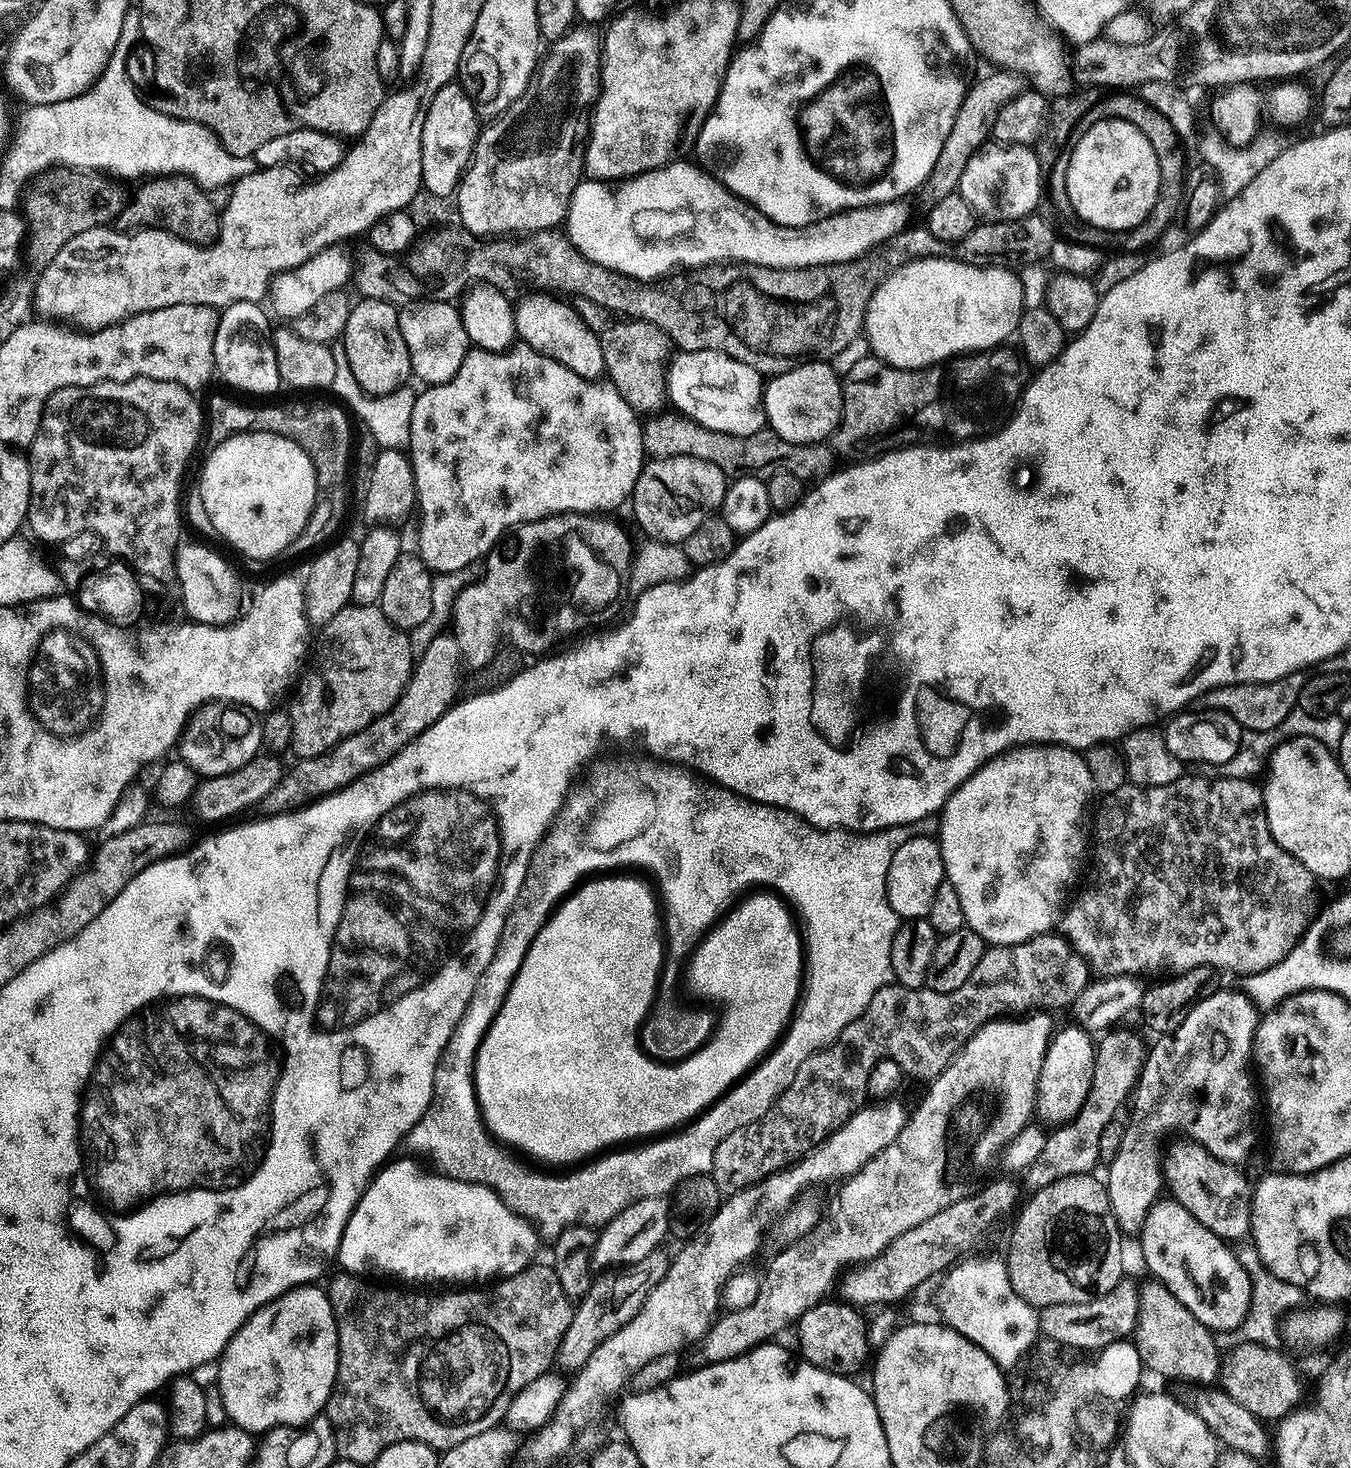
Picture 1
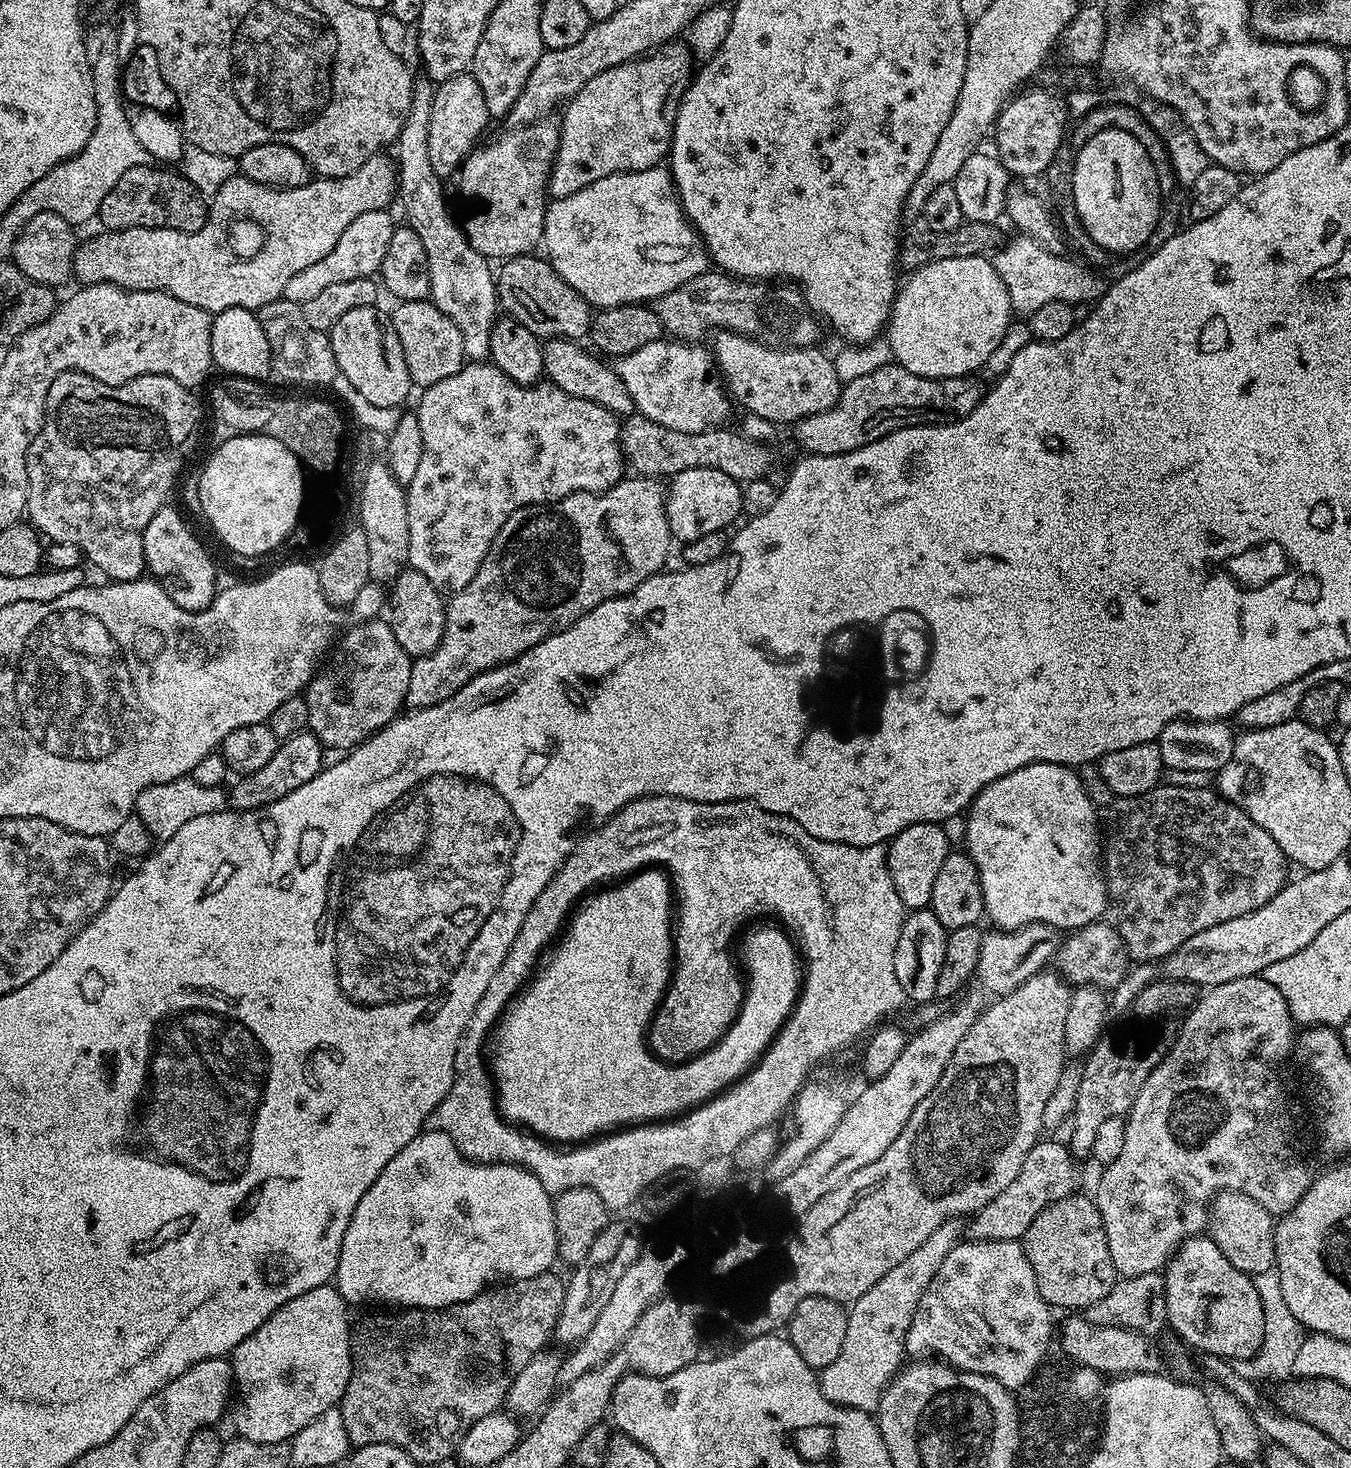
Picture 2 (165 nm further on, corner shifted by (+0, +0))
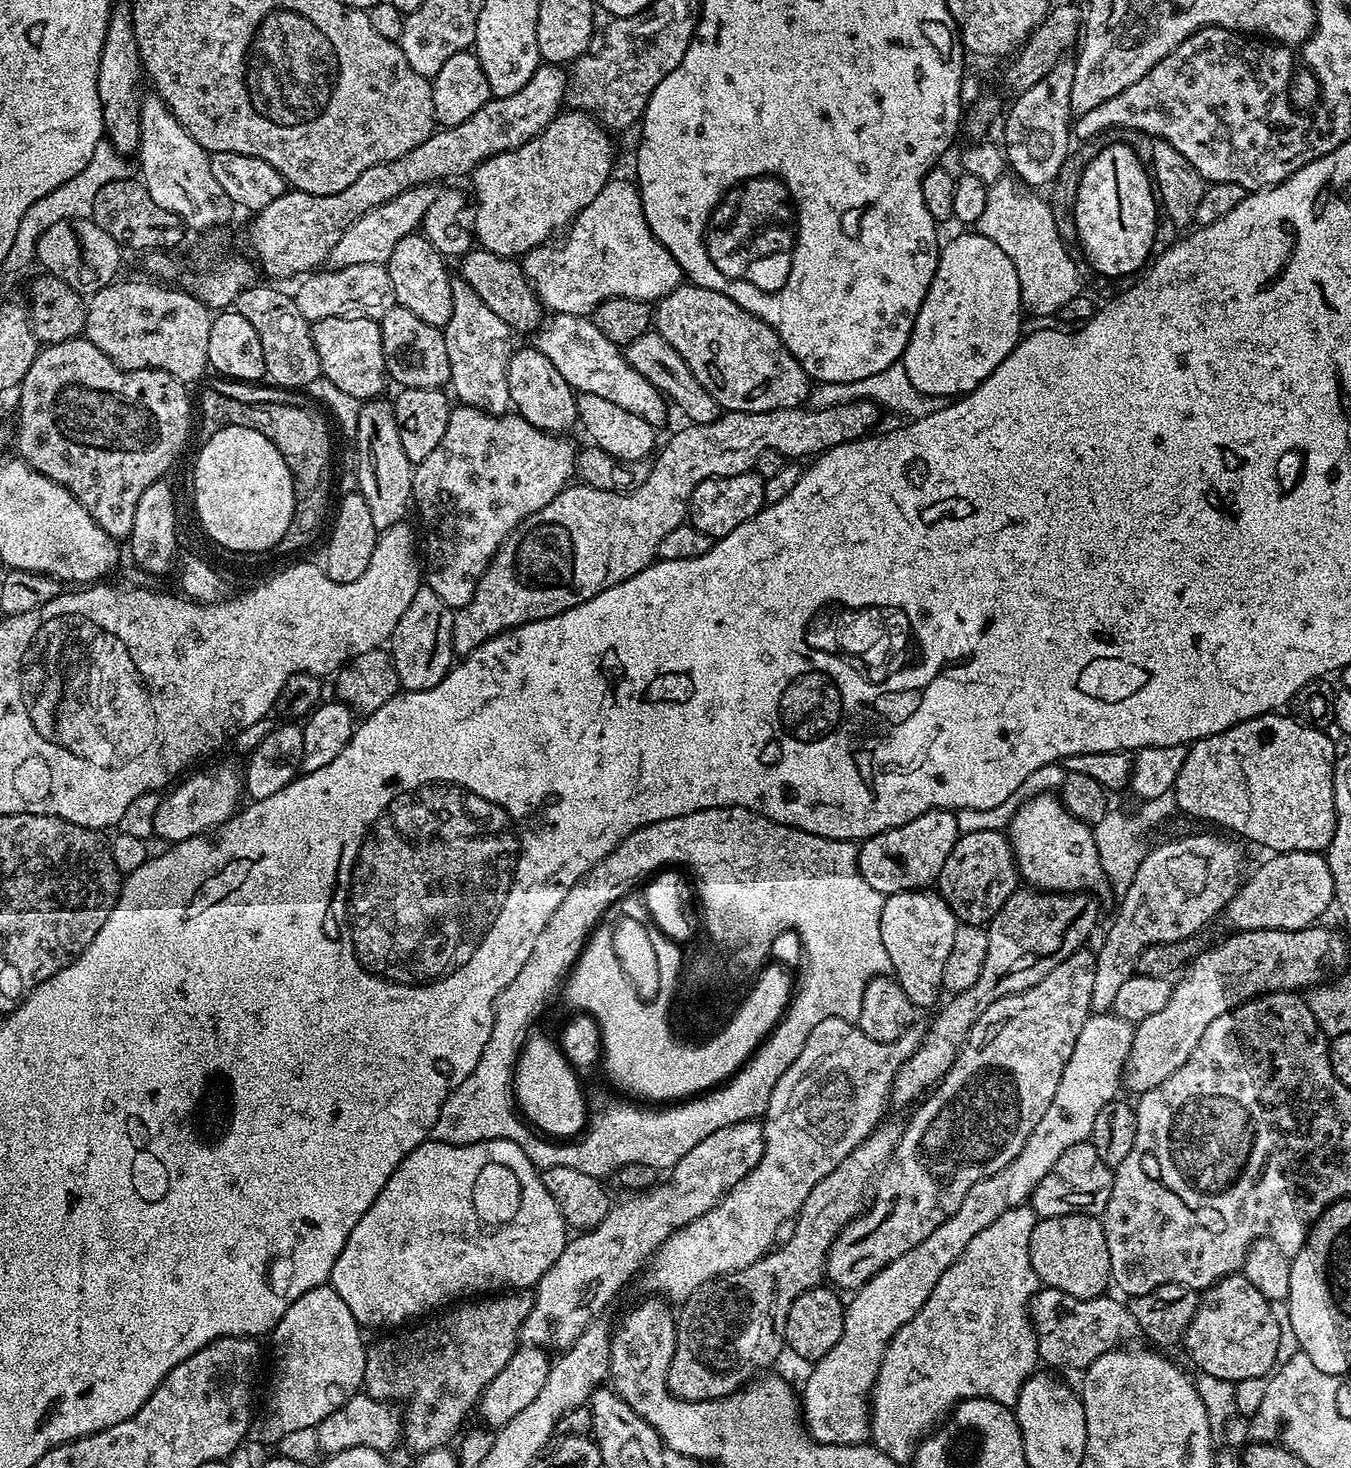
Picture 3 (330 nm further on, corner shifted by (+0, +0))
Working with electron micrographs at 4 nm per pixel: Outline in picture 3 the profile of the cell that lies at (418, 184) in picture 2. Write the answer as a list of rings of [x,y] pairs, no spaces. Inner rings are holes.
[[[465,280],[452,281],[454,310],[450,310],[450,322],[442,329],[446,338],[446,354],[450,354],[450,388],[461,405],[481,408],[492,416],[505,415],[512,408],[510,386],[506,382],[506,370],[514,351],[514,333],[478,294],[474,294]]]

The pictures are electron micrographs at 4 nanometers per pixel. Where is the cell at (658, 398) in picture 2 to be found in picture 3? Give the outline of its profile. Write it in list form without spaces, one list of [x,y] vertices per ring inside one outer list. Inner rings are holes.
[[[555,313],[545,319],[534,339],[534,347],[550,358],[558,374],[562,374],[562,378],[566,378],[568,385],[577,393],[598,394],[598,398],[606,398],[622,406],[622,410],[630,410],[646,418],[646,422],[654,426],[660,426],[667,418],[669,405],[666,397],[650,382],[646,382],[646,378],[642,378],[642,374],[638,374],[630,362],[626,362],[621,345],[610,342],[610,338],[606,338],[606,334],[602,334],[602,330],[598,330],[588,316]]]

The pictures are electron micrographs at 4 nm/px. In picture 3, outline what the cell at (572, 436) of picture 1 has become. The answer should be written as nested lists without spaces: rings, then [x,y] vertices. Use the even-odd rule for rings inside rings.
[[[467,406],[453,407],[450,418],[446,422],[446,434],[442,434],[442,442],[438,442],[438,446],[434,446],[434,450],[430,450],[430,454],[426,454],[426,458],[422,458],[422,462],[415,465],[412,473],[412,504],[414,505],[414,512],[420,515],[421,526],[424,527],[422,576],[426,581],[427,588],[434,590],[434,594],[438,594],[438,598],[442,598],[442,602],[446,602],[448,608],[453,610],[464,608],[466,602],[470,602],[470,598],[474,598],[476,581],[486,571],[490,561],[496,557],[497,552],[500,551],[500,548],[504,544],[505,538],[525,518],[534,515],[538,510],[542,510],[542,506],[546,506],[557,494],[569,487],[570,481],[573,479],[576,471],[576,453],[578,448],[577,445],[572,445],[567,440],[568,438],[564,434],[553,434],[538,430],[534,426],[530,426],[530,422],[526,422],[526,418],[522,418],[519,414],[492,416],[488,412],[483,412],[481,408],[470,408]]]

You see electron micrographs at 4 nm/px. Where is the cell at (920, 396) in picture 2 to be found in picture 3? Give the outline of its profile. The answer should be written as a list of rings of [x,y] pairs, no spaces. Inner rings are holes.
[[[848,400],[843,403],[844,404],[832,404],[829,408],[816,408],[813,412],[808,409],[808,406],[779,408],[778,410],[766,410],[765,412],[724,412],[714,422],[683,426],[684,428],[678,429],[665,444],[663,441],[662,447],[659,449],[658,455],[652,464],[650,474],[646,478],[646,482],[642,482],[642,486],[638,486],[633,492],[608,492],[605,488],[592,488],[589,484],[581,484],[579,482],[573,483],[571,486],[565,488],[563,492],[557,494],[546,506],[542,506],[542,510],[538,510],[534,515],[525,518],[525,520],[505,538],[504,544],[500,548],[500,551],[497,552],[496,557],[490,561],[486,571],[484,571],[483,574],[480,575],[480,579],[476,581],[474,598],[470,598],[470,602],[466,602],[464,608],[455,609],[452,618],[453,653],[460,658],[469,656],[475,648],[482,646],[490,638],[497,636],[499,632],[505,632],[508,628],[517,628],[526,622],[538,622],[542,618],[554,618],[558,614],[562,614],[566,610],[578,606],[582,602],[586,602],[590,598],[602,594],[602,590],[626,582],[626,578],[634,578],[634,574],[638,574],[642,569],[650,567],[657,559],[656,551],[658,550],[658,542],[662,542],[662,538],[666,538],[666,534],[670,534],[670,530],[674,530],[678,525],[685,523],[688,515],[688,500],[692,497],[698,485],[704,480],[713,480],[716,476],[737,476],[743,472],[753,471],[756,466],[758,454],[762,454],[764,448],[778,450],[778,454],[782,454],[785,458],[796,458],[792,456],[813,456],[813,458],[816,458],[825,452],[829,452],[831,448],[838,447],[839,444],[848,444],[851,440],[859,440],[865,434],[871,433],[873,429],[875,429],[872,427],[875,426],[881,409],[877,407],[873,401]]]

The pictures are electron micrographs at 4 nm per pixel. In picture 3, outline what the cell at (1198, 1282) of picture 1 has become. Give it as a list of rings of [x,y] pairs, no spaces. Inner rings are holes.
[[[1243,1274],[1223,1276],[1217,1284],[1203,1289],[1200,1305],[1186,1330],[1182,1341],[1182,1348],[1188,1351],[1188,1356],[1197,1364],[1199,1371],[1215,1378],[1237,1382],[1244,1379],[1258,1379],[1267,1377],[1277,1367],[1279,1344],[1278,1321],[1271,1313],[1270,1301],[1254,1286],[1250,1286]]]

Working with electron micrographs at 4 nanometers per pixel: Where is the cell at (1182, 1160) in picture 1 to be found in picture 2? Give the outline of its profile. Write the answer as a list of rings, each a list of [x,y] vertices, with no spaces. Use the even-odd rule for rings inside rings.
[[[1220,1192],[1210,1202],[1210,1219],[1207,1235],[1226,1254],[1234,1270],[1242,1270],[1247,1276],[1254,1277],[1263,1271],[1276,1267],[1276,1233],[1274,1217],[1254,1198],[1241,1192]]]

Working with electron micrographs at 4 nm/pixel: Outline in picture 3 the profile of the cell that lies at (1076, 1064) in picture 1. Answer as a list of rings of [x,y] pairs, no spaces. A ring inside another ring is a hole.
[[[1180,836],[1146,852],[1130,890],[1119,897],[1120,913],[1109,926],[1104,945],[1096,952],[1093,1013],[1104,1014],[1111,1009],[1122,982],[1133,976],[1138,958],[1150,945],[1191,940],[1223,913],[1241,888],[1245,875],[1240,865],[1244,852],[1232,840],[1220,836]]]

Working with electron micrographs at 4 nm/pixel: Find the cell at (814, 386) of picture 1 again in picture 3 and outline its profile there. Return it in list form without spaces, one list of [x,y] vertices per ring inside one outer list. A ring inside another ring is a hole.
[[[681,282],[678,287],[666,294],[654,304],[654,330],[690,366],[694,378],[706,386],[706,390],[720,404],[724,412],[765,412],[779,408],[799,408],[808,396],[810,381],[802,370],[802,366],[786,350],[782,338],[778,338],[776,329],[757,316],[751,316],[742,306],[738,306],[726,294],[718,294],[718,290],[706,290],[691,282]]]

